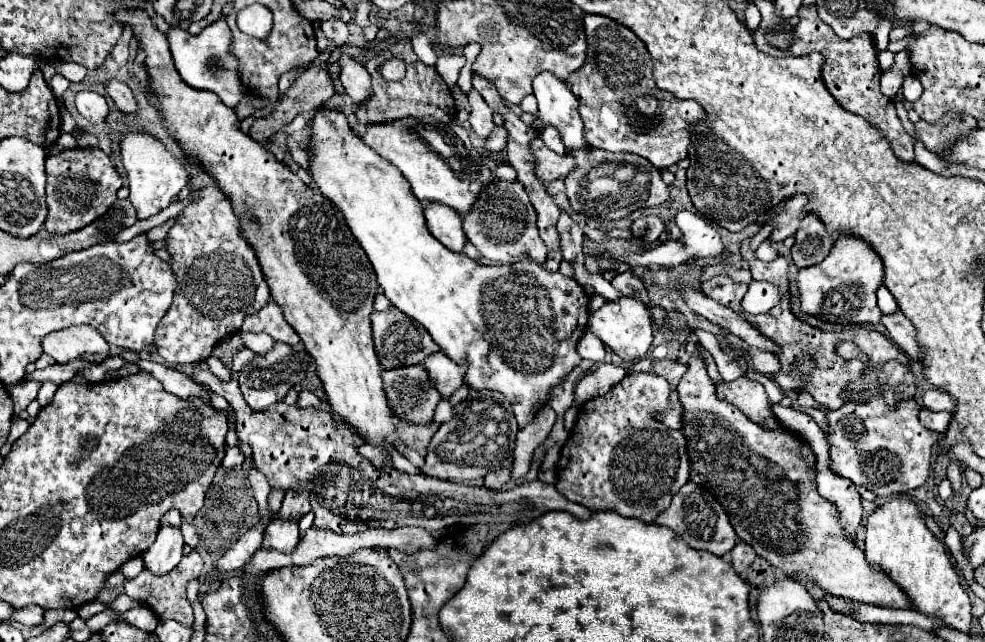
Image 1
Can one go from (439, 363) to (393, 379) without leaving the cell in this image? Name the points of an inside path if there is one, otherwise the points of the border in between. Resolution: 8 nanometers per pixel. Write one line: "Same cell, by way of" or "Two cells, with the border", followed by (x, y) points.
Two cells, with the border (423, 363), (423, 365), (426, 367), (426, 370), (428, 371), (429, 379), (436, 385), (437, 391), (440, 392), (440, 394), (442, 395), (442, 399)

